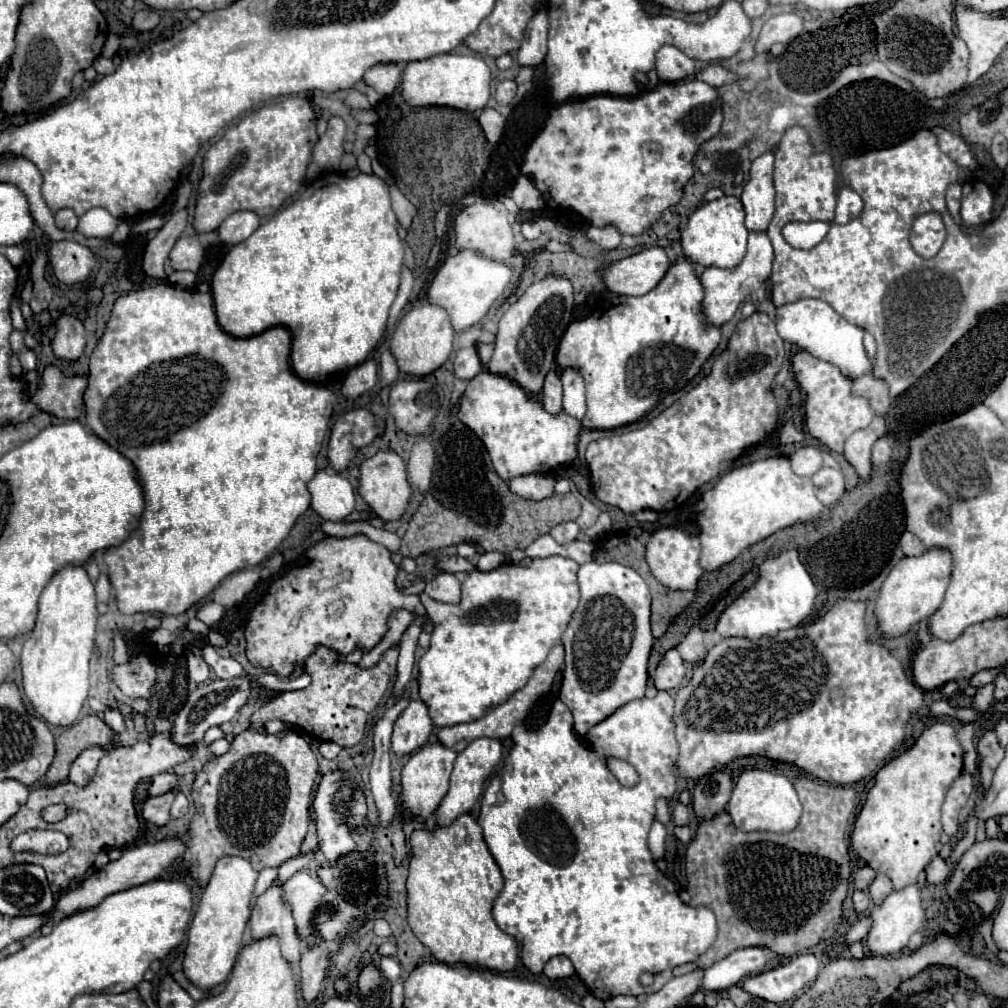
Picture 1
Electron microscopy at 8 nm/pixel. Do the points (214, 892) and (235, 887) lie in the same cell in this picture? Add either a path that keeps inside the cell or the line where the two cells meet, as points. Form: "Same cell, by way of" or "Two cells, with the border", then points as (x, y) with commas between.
Same cell, by way of (224, 891)

